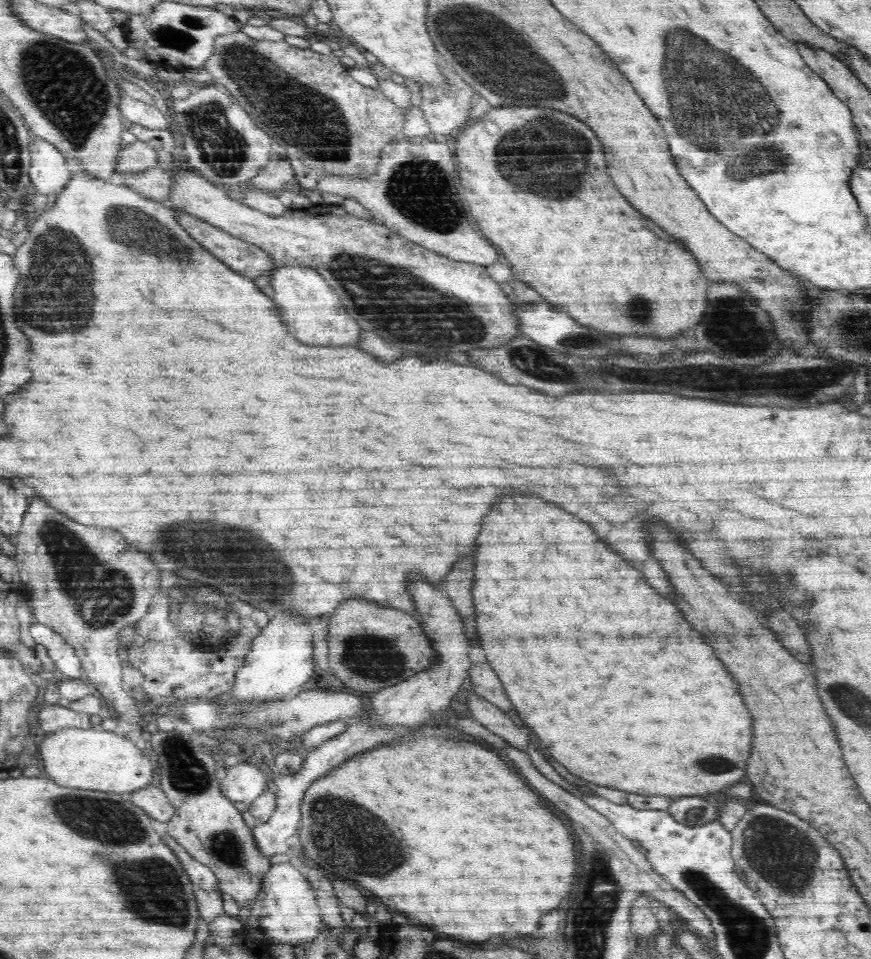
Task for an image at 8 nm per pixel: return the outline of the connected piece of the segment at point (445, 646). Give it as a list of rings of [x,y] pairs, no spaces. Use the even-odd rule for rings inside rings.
[[[410,574],[408,576],[408,584],[406,584],[406,590],[414,602],[414,612],[420,625],[420,630],[424,633],[424,637],[428,639],[430,643],[430,649],[432,649],[432,660],[428,666],[424,666],[422,670],[418,670],[416,674],[404,678],[402,682],[398,682],[392,686],[380,689],[375,693],[369,695],[369,710],[368,717],[373,717],[379,722],[391,722],[391,724],[422,724],[422,722],[428,722],[440,710],[447,710],[453,696],[458,692],[460,686],[462,686],[463,680],[467,677],[467,670],[470,668],[470,650],[473,647],[472,637],[466,635],[466,624],[464,624],[463,617],[458,614],[458,610],[454,608],[450,596],[432,586],[428,582],[428,578],[424,574]]]

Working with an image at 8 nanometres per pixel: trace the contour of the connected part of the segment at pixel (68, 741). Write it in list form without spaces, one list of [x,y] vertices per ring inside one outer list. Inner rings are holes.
[[[100,726],[68,727],[49,733],[38,744],[37,754],[43,760],[44,775],[52,777],[58,784],[119,795],[152,786],[156,767],[154,754],[146,755],[132,740]]]

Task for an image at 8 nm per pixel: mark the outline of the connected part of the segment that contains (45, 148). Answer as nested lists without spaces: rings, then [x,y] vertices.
[[[32,135],[29,144],[31,169],[29,170],[36,194],[55,197],[73,177],[75,167],[56,145],[48,139]]]

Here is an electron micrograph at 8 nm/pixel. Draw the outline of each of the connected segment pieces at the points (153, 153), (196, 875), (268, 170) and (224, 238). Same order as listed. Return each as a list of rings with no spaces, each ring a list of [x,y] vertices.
[[[136,140],[121,150],[117,160],[116,170],[120,172],[138,172],[144,168],[159,166],[157,149],[143,140]]]
[[[164,832],[160,838],[162,838],[162,840],[166,842],[166,846],[176,854],[176,858],[180,860],[180,865],[191,880],[194,888],[210,890],[210,888],[218,887],[218,881],[212,873],[212,870],[206,866],[206,864],[200,863],[192,854],[186,852],[184,847],[180,845],[178,840],[174,839],[170,833]]]
[[[274,155],[268,166],[251,178],[248,184],[276,193],[278,190],[284,189],[288,182],[295,182],[295,172],[291,160],[286,155],[281,157]]]
[[[175,210],[182,228],[234,270],[250,278],[271,273],[275,268],[271,256],[258,245],[246,242],[184,210]]]

